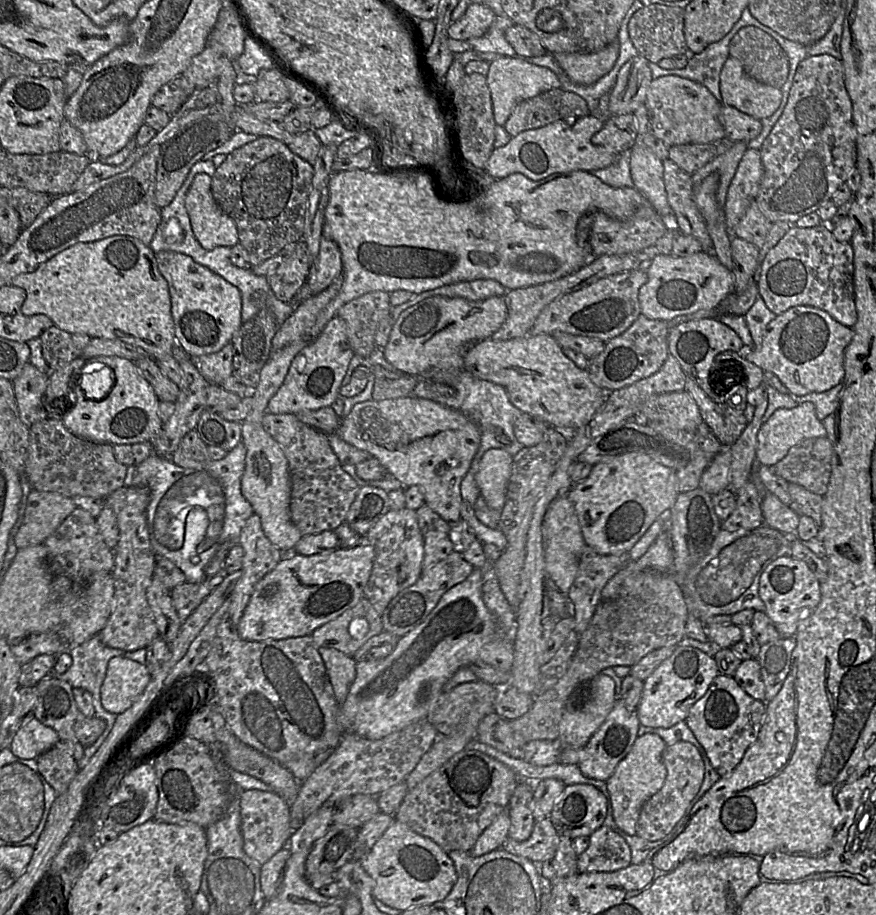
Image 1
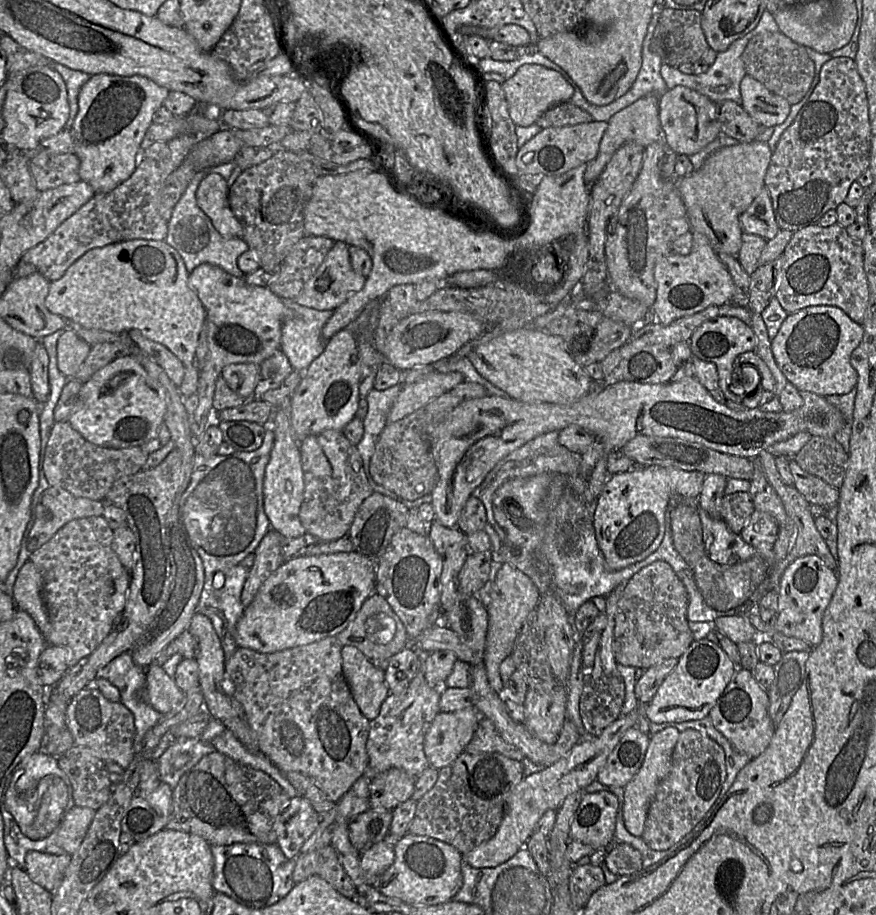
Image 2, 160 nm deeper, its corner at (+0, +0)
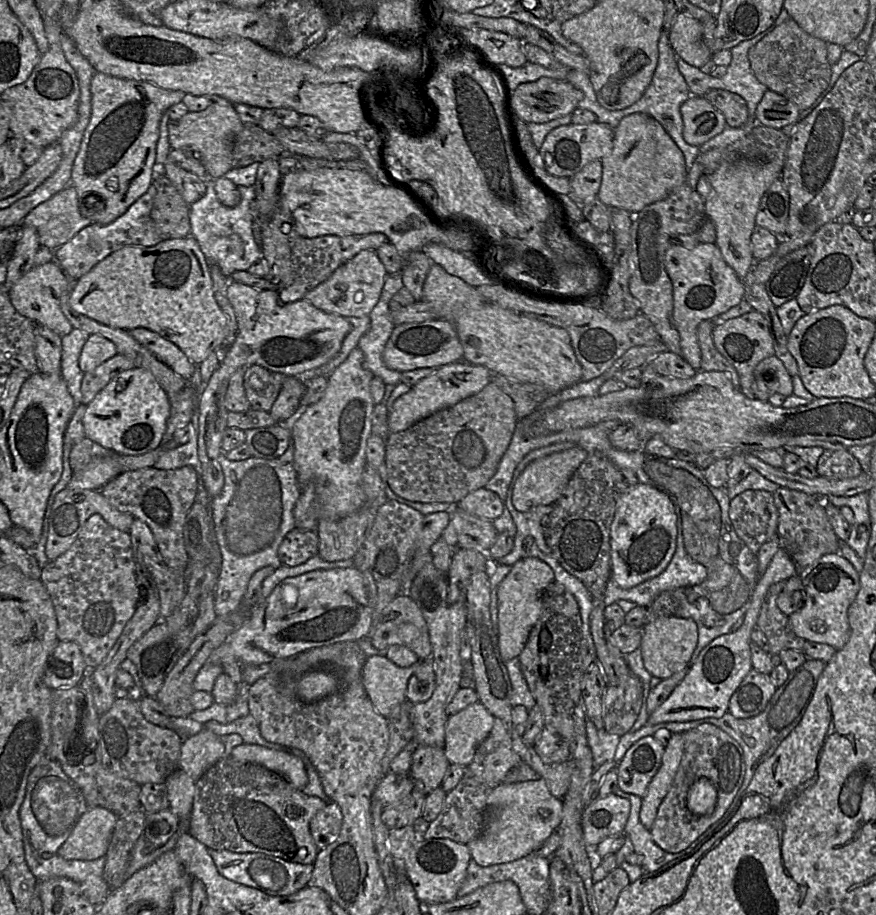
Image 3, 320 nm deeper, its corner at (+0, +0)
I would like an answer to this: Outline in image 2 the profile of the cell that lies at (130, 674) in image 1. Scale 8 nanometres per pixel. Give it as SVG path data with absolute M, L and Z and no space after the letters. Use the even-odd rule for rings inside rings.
M156 663L145 669L146 685L141 691L141 698L162 714L180 707L186 699L173 677Z

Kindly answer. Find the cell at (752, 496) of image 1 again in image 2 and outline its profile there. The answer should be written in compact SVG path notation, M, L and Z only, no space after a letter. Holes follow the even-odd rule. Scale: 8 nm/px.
M755 510L747 525L742 529L740 536L754 548L761 546L774 547L778 529L779 526L771 515Z

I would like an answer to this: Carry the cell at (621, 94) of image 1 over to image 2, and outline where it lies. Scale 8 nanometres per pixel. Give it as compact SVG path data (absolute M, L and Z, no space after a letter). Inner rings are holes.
M647 95L636 100L610 118L607 122L608 127L600 141L599 153L592 162L587 164L584 174L585 183L588 186L589 193L591 193L591 187L599 179L607 163L621 146L633 142L646 147L653 142L662 139L658 102L659 98L655 95Z

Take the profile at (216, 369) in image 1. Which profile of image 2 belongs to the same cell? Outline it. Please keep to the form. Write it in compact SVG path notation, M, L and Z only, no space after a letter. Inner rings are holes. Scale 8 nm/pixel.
M251 363L231 364L220 375L227 385L246 401L252 399L260 381L258 365Z

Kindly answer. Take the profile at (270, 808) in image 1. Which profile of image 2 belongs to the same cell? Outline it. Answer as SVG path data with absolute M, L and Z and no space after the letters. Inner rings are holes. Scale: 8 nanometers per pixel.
M289 796L288 807L274 823L276 845L287 858L295 859L301 846L318 829L320 817L311 803L302 796Z

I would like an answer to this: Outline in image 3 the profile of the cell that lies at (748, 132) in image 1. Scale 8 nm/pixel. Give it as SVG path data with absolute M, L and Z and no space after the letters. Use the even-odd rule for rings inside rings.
M711 89L704 96L725 117L728 127L740 127L748 121L748 107L740 95L724 89Z

